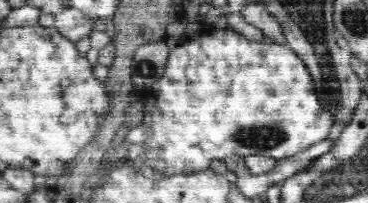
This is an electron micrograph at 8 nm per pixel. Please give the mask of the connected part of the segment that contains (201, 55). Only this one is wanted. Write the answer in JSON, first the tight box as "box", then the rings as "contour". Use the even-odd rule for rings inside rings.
{"box":[137,26,333,177],"contour":[[[229,26],[225,30],[215,30],[209,34],[204,32],[201,34],[199,40],[190,40],[188,43],[179,44],[175,49],[171,50],[167,64],[165,64],[165,72],[163,76],[153,84],[149,94],[150,108],[145,114],[141,124],[150,128],[148,139],[143,142],[146,145],[146,151],[142,153],[137,162],[149,173],[154,171],[154,175],[158,172],[163,172],[165,177],[170,177],[179,173],[192,173],[203,169],[209,169],[210,162],[215,159],[225,160],[229,155],[237,154],[241,157],[251,155],[261,155],[277,160],[286,159],[290,156],[295,156],[304,148],[319,142],[320,140],[327,139],[329,130],[333,126],[333,115],[329,111],[322,110],[321,101],[317,98],[315,87],[313,87],[313,77],[307,69],[307,65],[303,63],[297,54],[290,48],[289,45],[281,46],[272,43],[269,39],[264,39],[262,42],[249,42],[243,38],[235,29],[229,30]]]}

